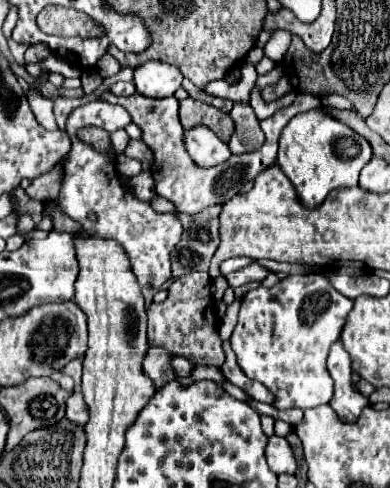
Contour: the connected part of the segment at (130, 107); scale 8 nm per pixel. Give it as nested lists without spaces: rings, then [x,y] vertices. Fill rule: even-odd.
[[[103,93],[101,99],[127,107],[127,111],[133,117],[133,123],[137,123],[143,129],[143,143],[147,143],[149,149],[155,155],[155,163],[151,167],[153,179],[155,179],[155,193],[159,197],[169,199],[179,213],[197,213],[197,211],[201,211],[209,205],[221,205],[223,201],[237,195],[243,189],[245,183],[255,181],[255,177],[259,173],[263,173],[265,169],[275,165],[275,161],[277,161],[277,143],[279,143],[281,131],[289,123],[289,119],[295,113],[321,107],[321,101],[315,99],[313,95],[297,95],[297,99],[295,99],[295,103],[291,103],[291,107],[285,107],[283,111],[277,111],[273,117],[261,121],[261,129],[265,133],[265,143],[263,143],[261,149],[251,151],[251,153],[231,155],[221,165],[201,169],[201,167],[195,167],[191,157],[183,151],[183,127],[179,123],[179,111],[177,111],[179,101],[175,97],[151,99],[151,97],[143,97],[139,93],[135,93],[131,97],[117,97],[117,95],[111,95],[111,93]]]

